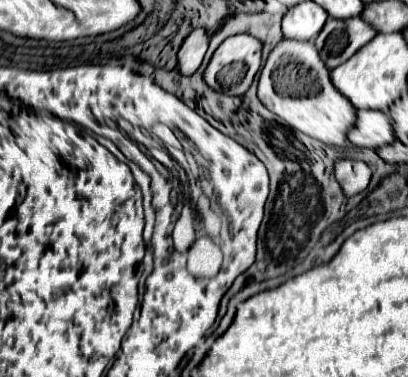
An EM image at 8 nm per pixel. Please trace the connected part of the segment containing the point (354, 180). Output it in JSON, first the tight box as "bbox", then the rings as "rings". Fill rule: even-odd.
{"bbox":[336,158,372,196],"rings":[[[346,158],[336,162],[336,178],[346,196],[356,196],[364,192],[370,184],[370,176],[372,176],[372,170],[366,162],[346,160]]]}

